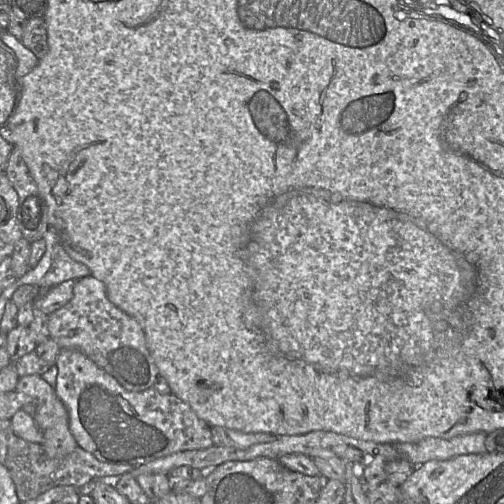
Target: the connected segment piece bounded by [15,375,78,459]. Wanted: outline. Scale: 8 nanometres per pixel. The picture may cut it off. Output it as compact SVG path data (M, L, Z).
M40 375L19 377L15 391L19 393L22 409L27 411L40 429L44 454L51 459L60 459L73 452L78 444L69 428L67 408L57 396L54 388Z

